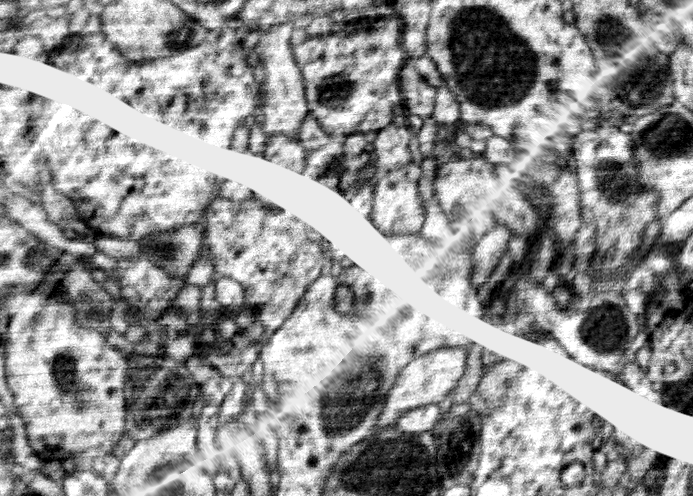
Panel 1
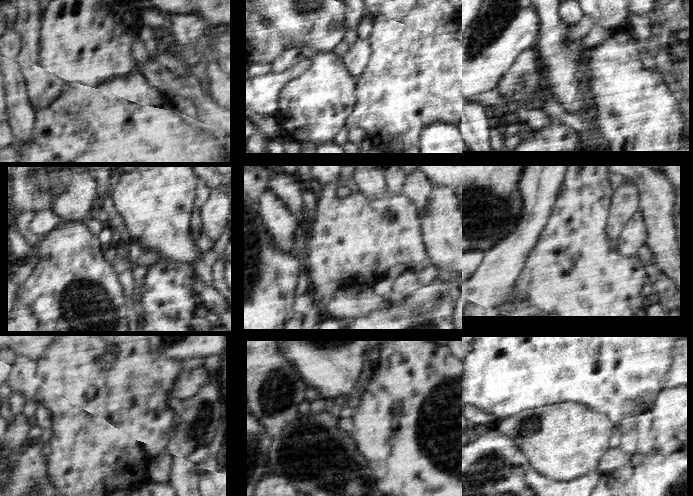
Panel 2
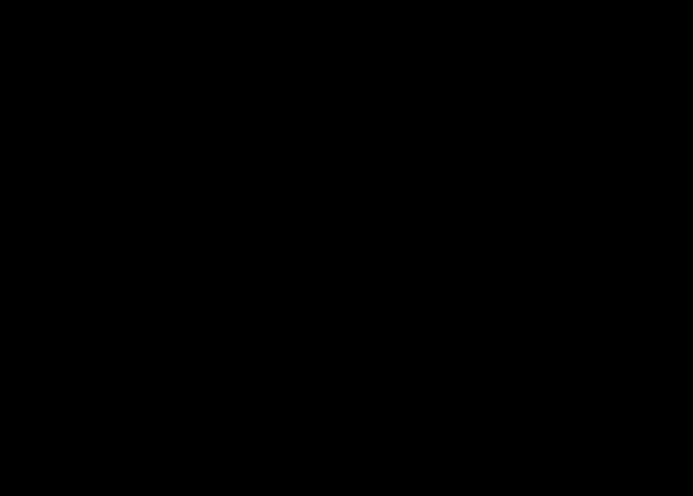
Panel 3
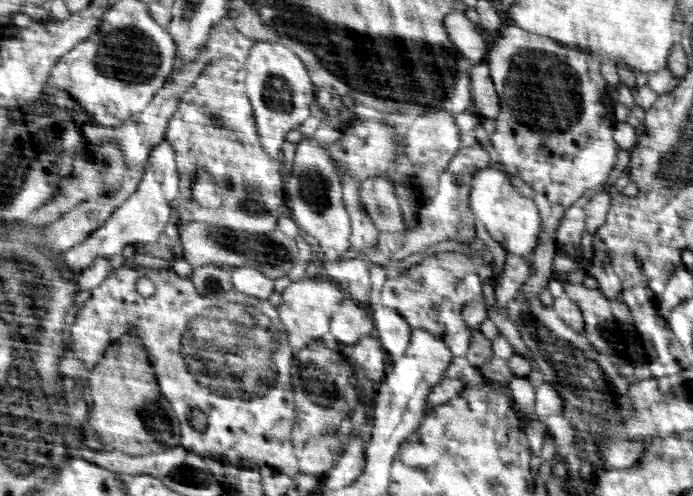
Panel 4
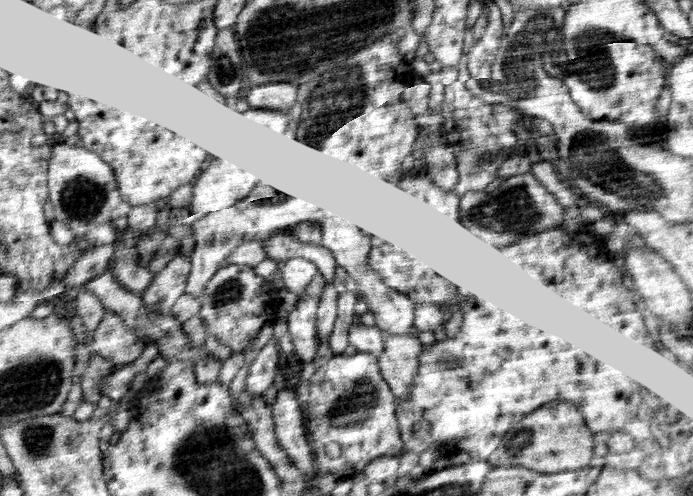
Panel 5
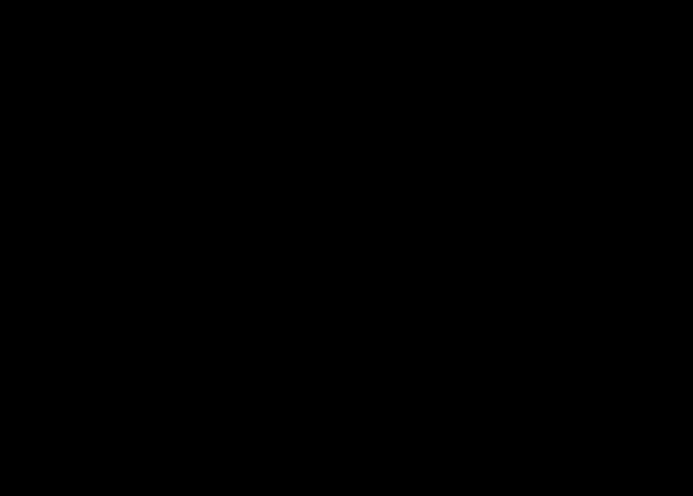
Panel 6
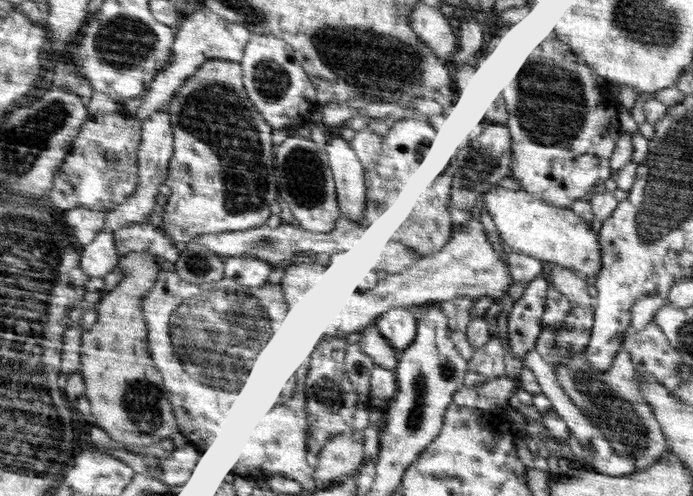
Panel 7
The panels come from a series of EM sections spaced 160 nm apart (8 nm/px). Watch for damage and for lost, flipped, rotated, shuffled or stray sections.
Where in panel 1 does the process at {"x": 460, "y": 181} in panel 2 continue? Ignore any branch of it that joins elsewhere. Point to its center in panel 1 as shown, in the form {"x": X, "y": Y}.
{"x": 286, "y": 156}

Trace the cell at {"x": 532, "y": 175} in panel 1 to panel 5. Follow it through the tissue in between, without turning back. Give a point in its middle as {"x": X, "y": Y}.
{"x": 112, "y": 341}

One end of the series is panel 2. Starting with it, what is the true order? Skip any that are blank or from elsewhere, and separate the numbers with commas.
2, 1, 5, 4, 7

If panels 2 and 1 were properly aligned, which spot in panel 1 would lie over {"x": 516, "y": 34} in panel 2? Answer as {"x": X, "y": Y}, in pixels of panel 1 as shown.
{"x": 157, "y": 446}

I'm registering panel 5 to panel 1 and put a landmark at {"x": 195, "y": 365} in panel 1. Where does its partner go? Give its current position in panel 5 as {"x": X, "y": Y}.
{"x": 481, "y": 106}

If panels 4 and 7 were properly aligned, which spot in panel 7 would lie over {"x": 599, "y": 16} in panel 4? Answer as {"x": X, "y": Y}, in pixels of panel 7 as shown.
{"x": 606, "y": 21}

